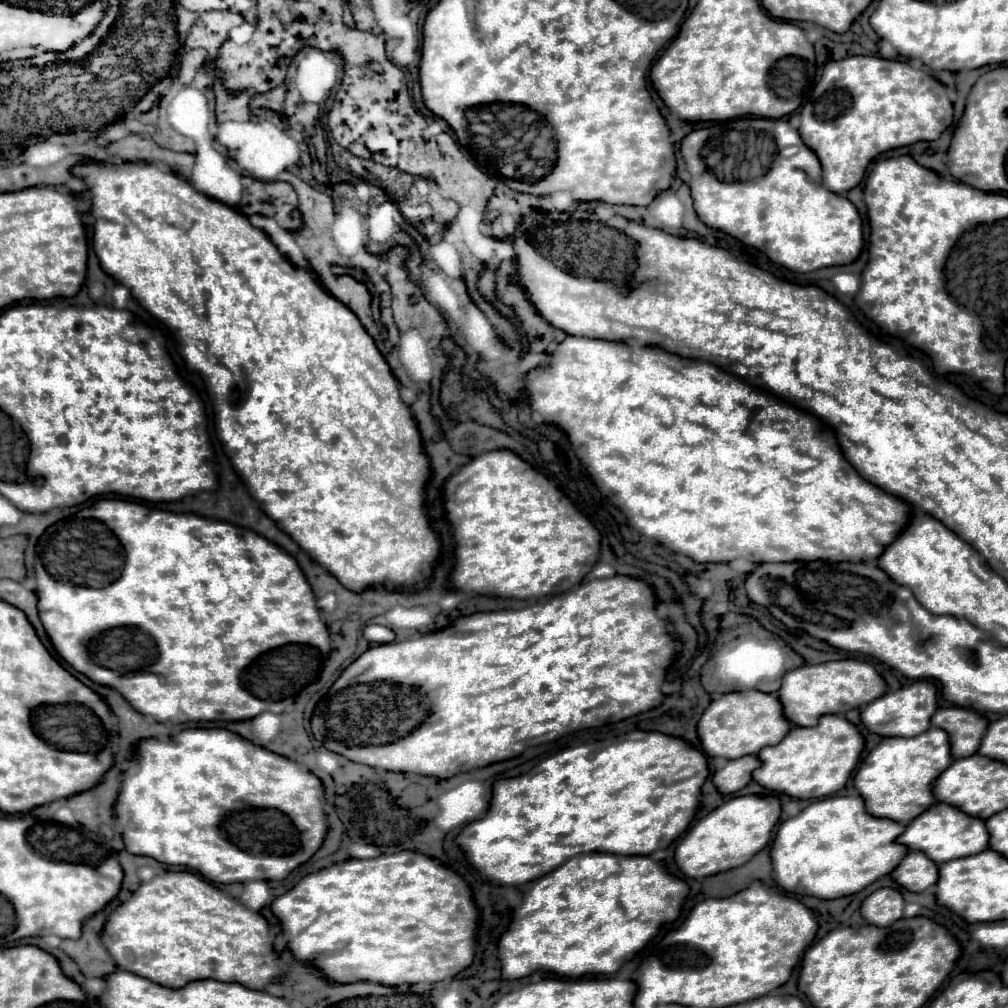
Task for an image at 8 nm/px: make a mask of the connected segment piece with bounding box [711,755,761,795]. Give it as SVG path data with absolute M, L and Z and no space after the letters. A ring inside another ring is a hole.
M745 755L745 757L739 757L739 759L727 761L725 767L717 769L711 775L711 781L713 781L713 785L717 787L719 793L729 795L729 793L743 789L751 781L753 769L757 769L759 765L761 763L755 755Z

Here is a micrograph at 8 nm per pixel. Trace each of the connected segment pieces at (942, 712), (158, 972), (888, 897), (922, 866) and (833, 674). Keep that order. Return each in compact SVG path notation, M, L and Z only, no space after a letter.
M941 707L931 717L931 723L949 735L951 757L959 759L977 753L989 721L971 709Z
M165 871L153 881L141 883L127 901L109 913L107 923L101 929L101 941L119 969L173 989L197 979L233 981L249 989L265 989L271 979L283 973L283 969L277 965L279 961L273 953L273 937L269 935L269 925L265 923L263 915L243 907L237 899L225 895L215 885L187 871Z
M893 887L877 889L861 903L861 915L867 923L877 927L889 927L889 923L903 917L905 901Z
M907 851L889 877L907 891L923 891L933 885L933 879L937 879L937 865L929 863L925 855L917 855L917 851Z
M843 659L819 665L803 665L783 675L777 697L783 707L783 717L797 727L813 727L821 715L843 715L849 709L863 707L885 693L885 683L879 673L865 661Z

